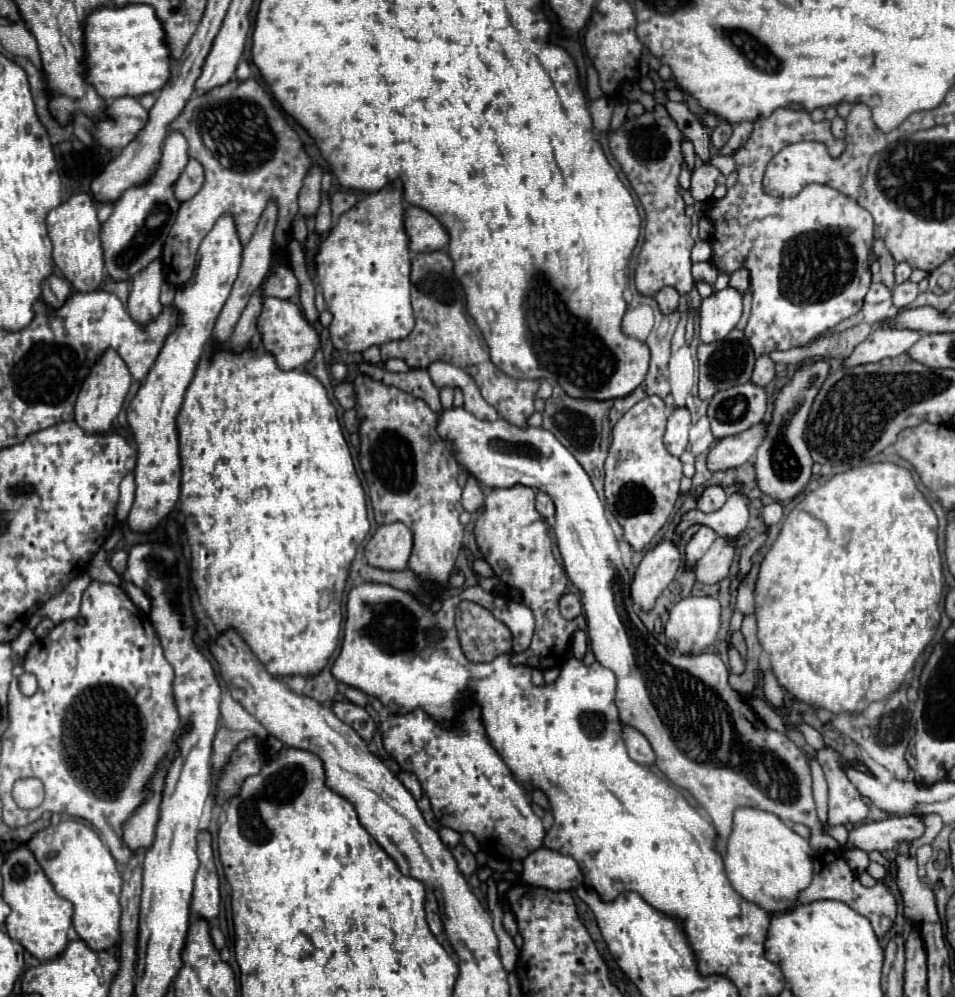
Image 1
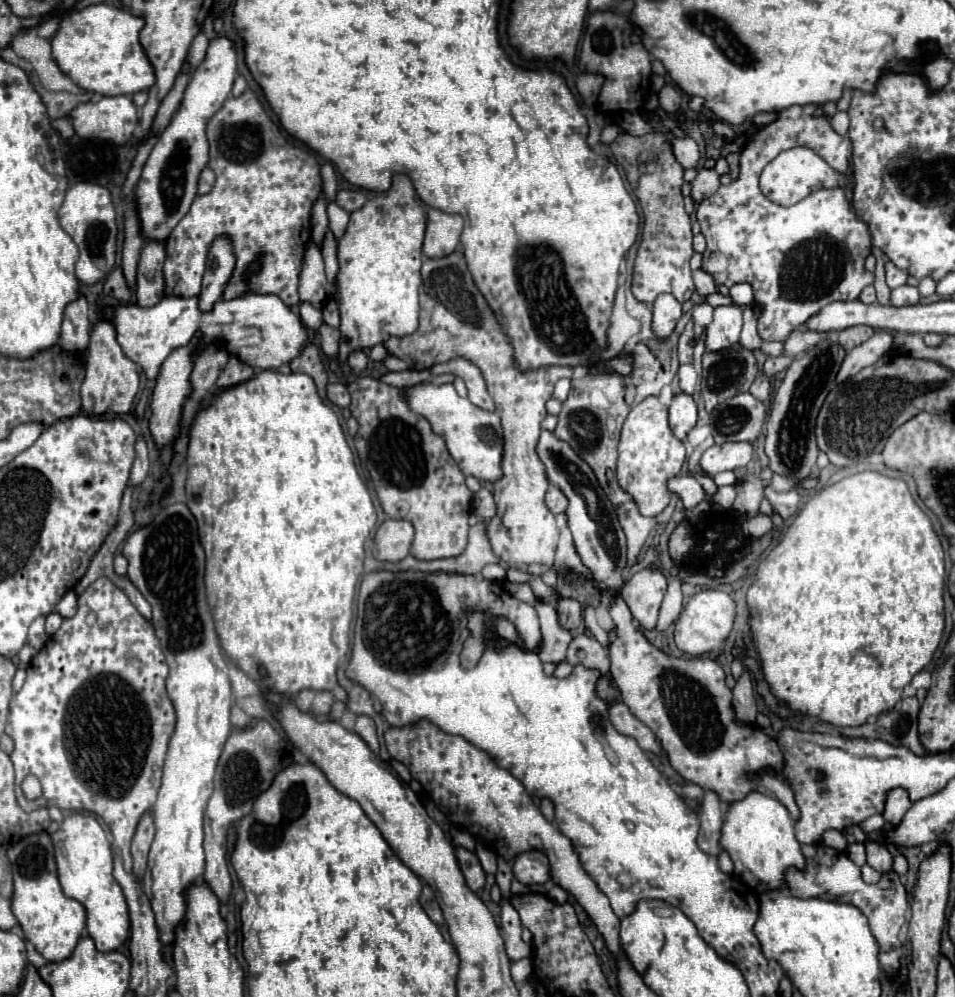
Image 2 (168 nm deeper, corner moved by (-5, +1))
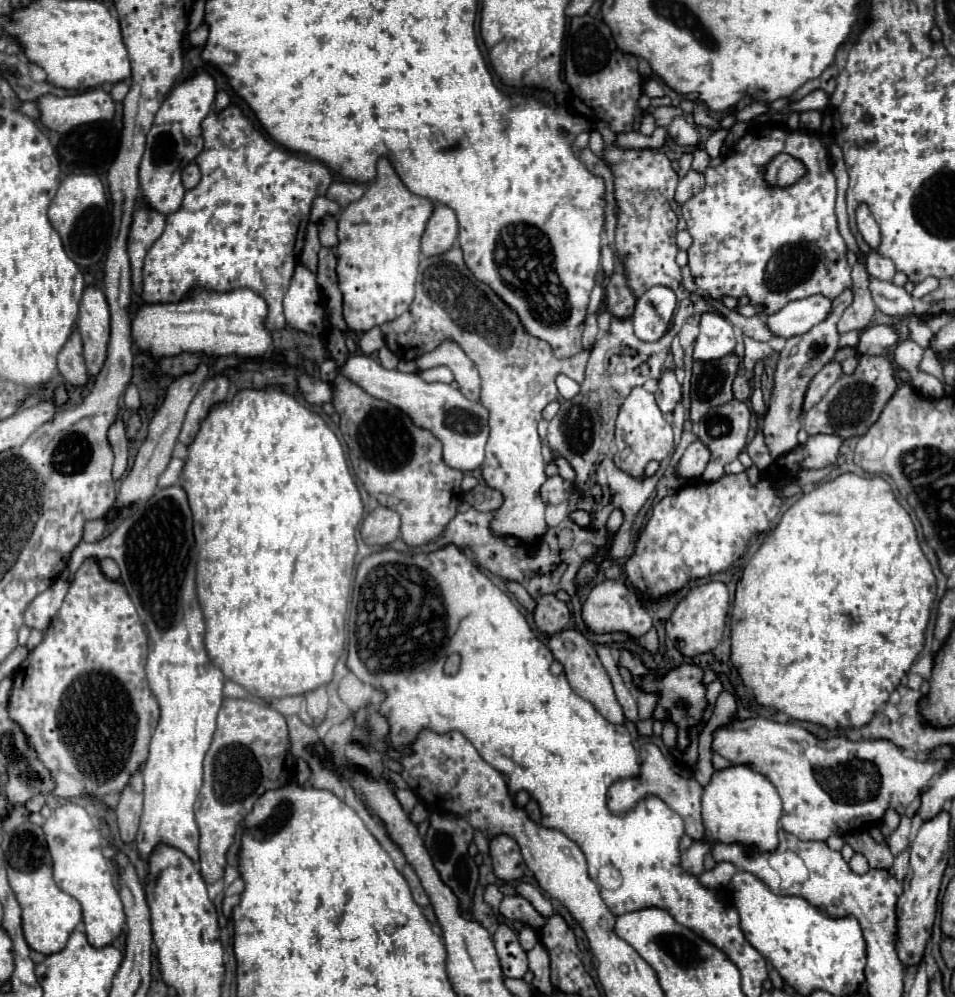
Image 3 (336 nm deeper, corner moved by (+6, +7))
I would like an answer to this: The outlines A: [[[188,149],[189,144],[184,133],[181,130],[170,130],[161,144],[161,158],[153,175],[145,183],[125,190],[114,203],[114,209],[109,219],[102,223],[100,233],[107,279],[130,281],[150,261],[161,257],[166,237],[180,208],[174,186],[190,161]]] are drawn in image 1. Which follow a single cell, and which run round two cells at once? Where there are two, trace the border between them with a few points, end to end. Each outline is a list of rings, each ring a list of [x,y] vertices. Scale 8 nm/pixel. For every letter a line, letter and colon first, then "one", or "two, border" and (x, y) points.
A: one

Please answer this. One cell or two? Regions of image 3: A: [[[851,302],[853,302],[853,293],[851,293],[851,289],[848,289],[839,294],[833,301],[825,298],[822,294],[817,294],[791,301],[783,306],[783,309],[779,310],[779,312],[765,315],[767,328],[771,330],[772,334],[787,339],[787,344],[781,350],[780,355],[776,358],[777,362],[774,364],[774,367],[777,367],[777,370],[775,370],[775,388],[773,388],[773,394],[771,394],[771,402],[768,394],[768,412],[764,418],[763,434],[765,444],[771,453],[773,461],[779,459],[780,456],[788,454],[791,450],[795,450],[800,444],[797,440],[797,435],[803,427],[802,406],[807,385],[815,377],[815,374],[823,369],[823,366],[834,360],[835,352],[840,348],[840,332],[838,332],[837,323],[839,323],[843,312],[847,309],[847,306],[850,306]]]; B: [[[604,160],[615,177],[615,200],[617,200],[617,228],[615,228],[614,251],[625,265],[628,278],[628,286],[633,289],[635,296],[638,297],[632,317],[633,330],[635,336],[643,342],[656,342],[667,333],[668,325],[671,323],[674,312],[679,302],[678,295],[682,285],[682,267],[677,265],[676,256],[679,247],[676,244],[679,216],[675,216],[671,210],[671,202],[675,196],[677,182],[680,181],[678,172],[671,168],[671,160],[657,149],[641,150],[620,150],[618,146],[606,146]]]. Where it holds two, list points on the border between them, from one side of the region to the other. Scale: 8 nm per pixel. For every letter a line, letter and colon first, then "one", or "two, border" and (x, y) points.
A: two, border (832, 301), (830, 311), (821, 321), (803, 333), (792, 335), (787, 339)
B: two, border (677, 292), (666, 285), (657, 284), (649, 287), (637, 296)

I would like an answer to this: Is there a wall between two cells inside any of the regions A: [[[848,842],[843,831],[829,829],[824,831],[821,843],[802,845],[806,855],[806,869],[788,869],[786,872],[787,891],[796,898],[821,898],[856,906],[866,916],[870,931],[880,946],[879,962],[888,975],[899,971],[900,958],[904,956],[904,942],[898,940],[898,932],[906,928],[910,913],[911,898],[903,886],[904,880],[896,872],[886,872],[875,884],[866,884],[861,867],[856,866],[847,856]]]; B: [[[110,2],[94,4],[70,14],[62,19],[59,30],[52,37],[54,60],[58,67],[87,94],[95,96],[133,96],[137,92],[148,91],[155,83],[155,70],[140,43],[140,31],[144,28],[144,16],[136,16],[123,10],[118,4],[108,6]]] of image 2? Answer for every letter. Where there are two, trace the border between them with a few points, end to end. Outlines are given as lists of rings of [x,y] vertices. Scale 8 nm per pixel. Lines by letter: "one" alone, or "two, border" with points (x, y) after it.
A: two, border (820, 843), (833, 847), (845, 852)
B: one

